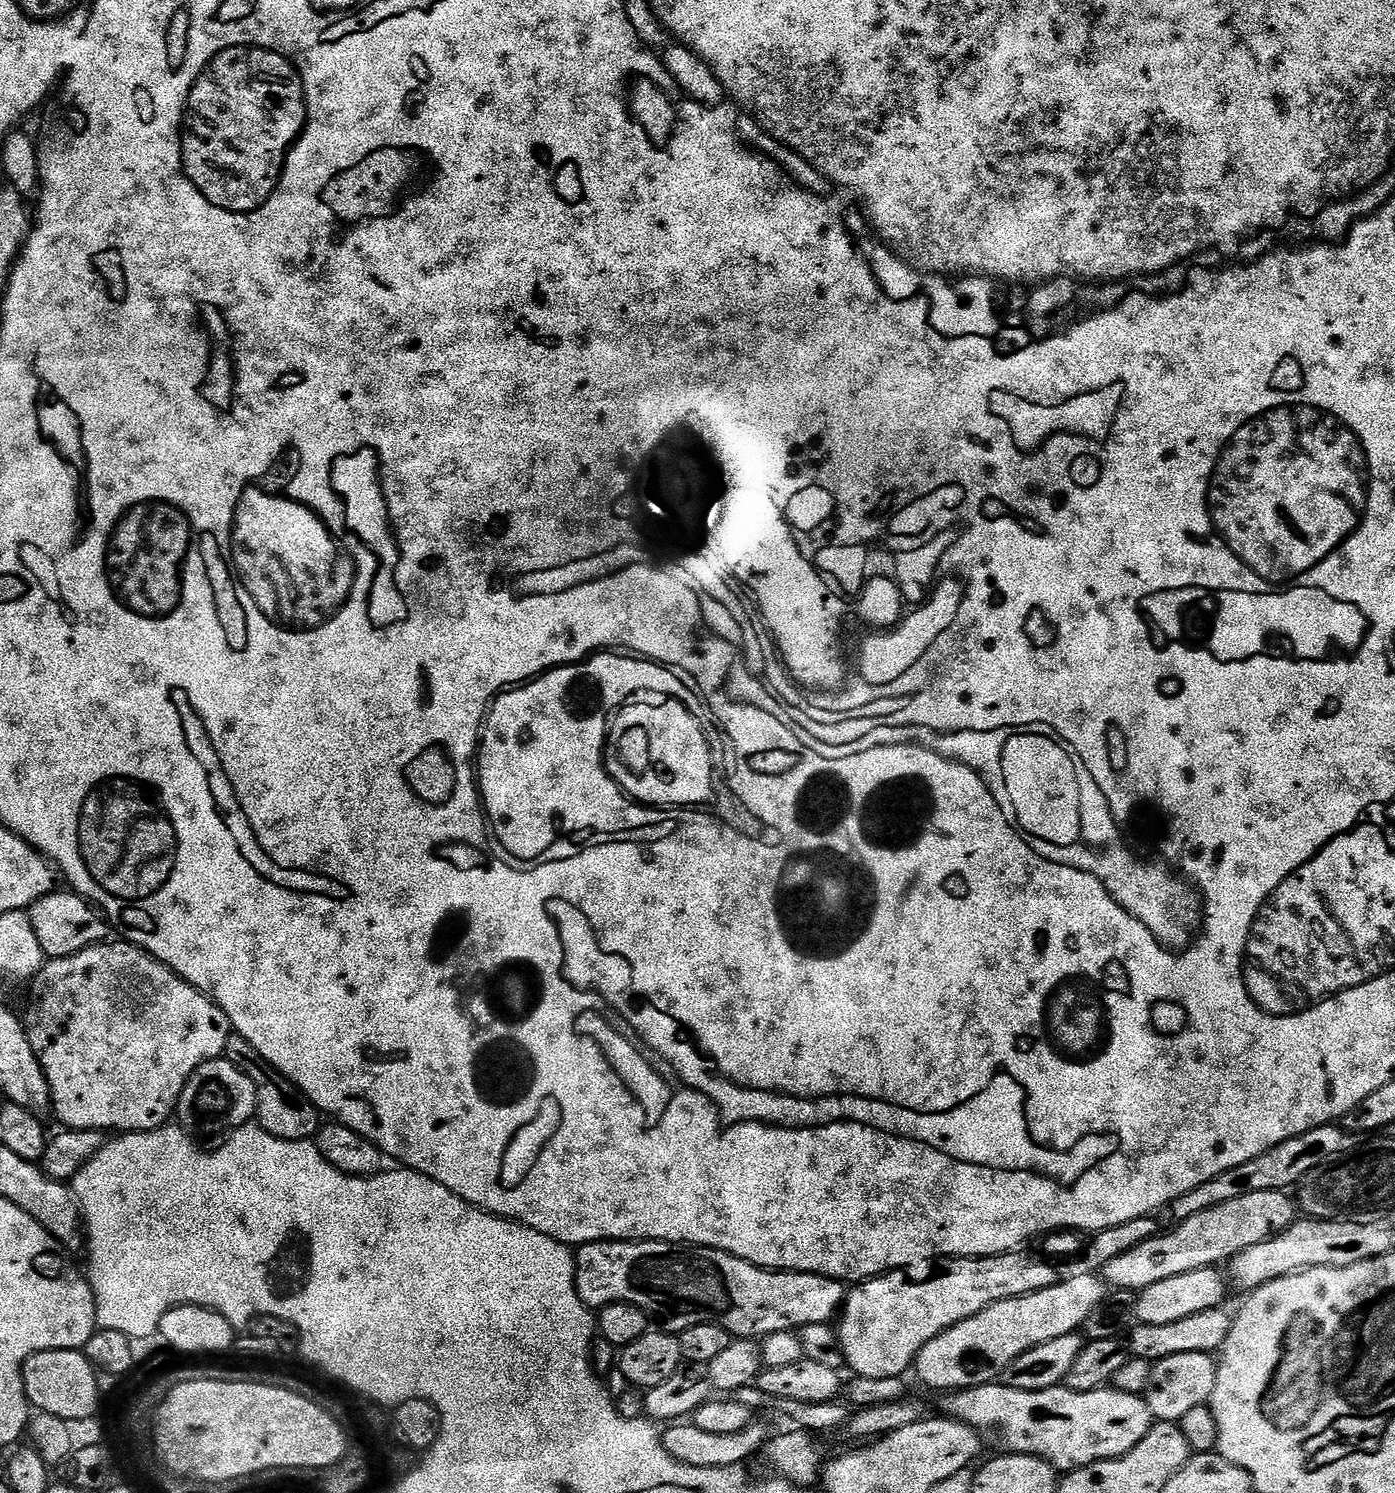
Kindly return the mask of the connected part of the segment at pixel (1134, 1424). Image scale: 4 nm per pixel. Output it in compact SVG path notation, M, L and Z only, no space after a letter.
M993 1382L979 1384L976 1388L961 1388L955 1394L943 1397L944 1408L949 1417L961 1420L985 1437L993 1436L1005 1453L1017 1452L1042 1458L1053 1468L1067 1474L1082 1466L1090 1466L1099 1460L1113 1460L1138 1446L1153 1426L1148 1403L1143 1396L1122 1394L1117 1388L1105 1386L1093 1392L1075 1392L1063 1386L1031 1392L1014 1390L1010 1386Z

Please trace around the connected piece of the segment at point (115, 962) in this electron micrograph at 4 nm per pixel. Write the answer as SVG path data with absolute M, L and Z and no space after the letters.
M116 938L113 944L108 943L91 944L89 948L83 948L78 954L57 960L49 959L45 963L30 984L32 1009L28 1012L28 1020L26 1016L28 1041L46 1074L46 1082L50 1086L51 1111L61 1120L64 1128L94 1130L105 1134L149 1132L155 1128L165 1127L171 1121L168 1119L173 1119L176 1104L180 1101L180 1095L188 1079L206 1062L219 1060L224 1056L228 1037L233 1035L232 1023L205 992L199 992L194 986L190 986L174 970L167 968L161 960L156 960L146 950L128 943L123 938Z

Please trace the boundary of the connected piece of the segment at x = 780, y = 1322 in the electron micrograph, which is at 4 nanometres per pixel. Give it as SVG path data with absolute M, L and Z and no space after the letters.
M596 1240L575 1249L576 1293L593 1310L607 1304L633 1304L656 1320L665 1332L679 1334L690 1326L717 1324L733 1338L763 1338L779 1331L793 1332L811 1324L829 1323L839 1313L846 1288L839 1280L809 1272L778 1272L759 1268L713 1248L667 1244L664 1240Z

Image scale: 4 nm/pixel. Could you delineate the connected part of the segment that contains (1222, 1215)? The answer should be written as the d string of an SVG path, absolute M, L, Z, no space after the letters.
M1258 1190L1258 1194L1242 1194L1242 1198L1222 1202L1222 1206L1210 1206L1193 1216L1185 1215L1183 1219L1184 1221L1177 1228L1172 1228L1169 1232L1167 1229L1163 1234L1134 1246L1134 1250L1126 1250L1126 1254L1118 1254L1118 1258L1106 1262L1102 1273L1105 1285L1112 1290L1139 1294L1142 1290L1146 1290L1146 1286L1154 1286L1154 1282L1175 1278L1178 1274L1190 1274L1190 1270L1202 1270L1223 1265L1238 1254L1242 1254L1242 1250L1250 1250L1250 1246L1258 1246L1258 1242L1266 1242L1280 1232L1284 1232L1289 1226L1296 1223L1298 1209L1295 1199L1287 1191Z

